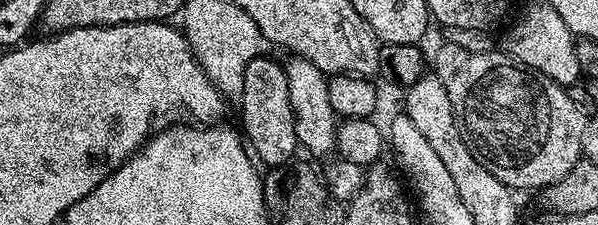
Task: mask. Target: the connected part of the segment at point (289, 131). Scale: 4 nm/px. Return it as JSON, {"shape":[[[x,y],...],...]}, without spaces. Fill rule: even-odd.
{"shape":[[[262,54],[248,63],[244,71],[243,91],[240,96],[242,103],[242,127],[241,134],[252,152],[253,158],[259,164],[266,163],[267,168],[278,167],[281,163],[291,162],[295,158],[294,151],[299,150],[296,137],[296,121],[292,117],[292,101],[288,101],[288,77],[286,68],[281,62],[269,59],[269,54]]]}

